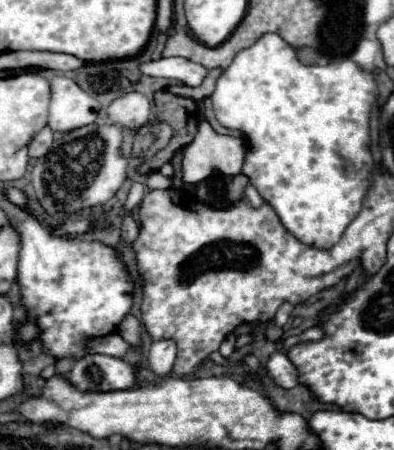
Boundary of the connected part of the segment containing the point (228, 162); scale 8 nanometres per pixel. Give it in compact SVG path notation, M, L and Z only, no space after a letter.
M204 120L198 124L198 134L194 142L184 148L184 160L182 160L184 182L196 184L208 178L212 170L236 176L242 170L244 156L246 146L242 138L220 136Z

